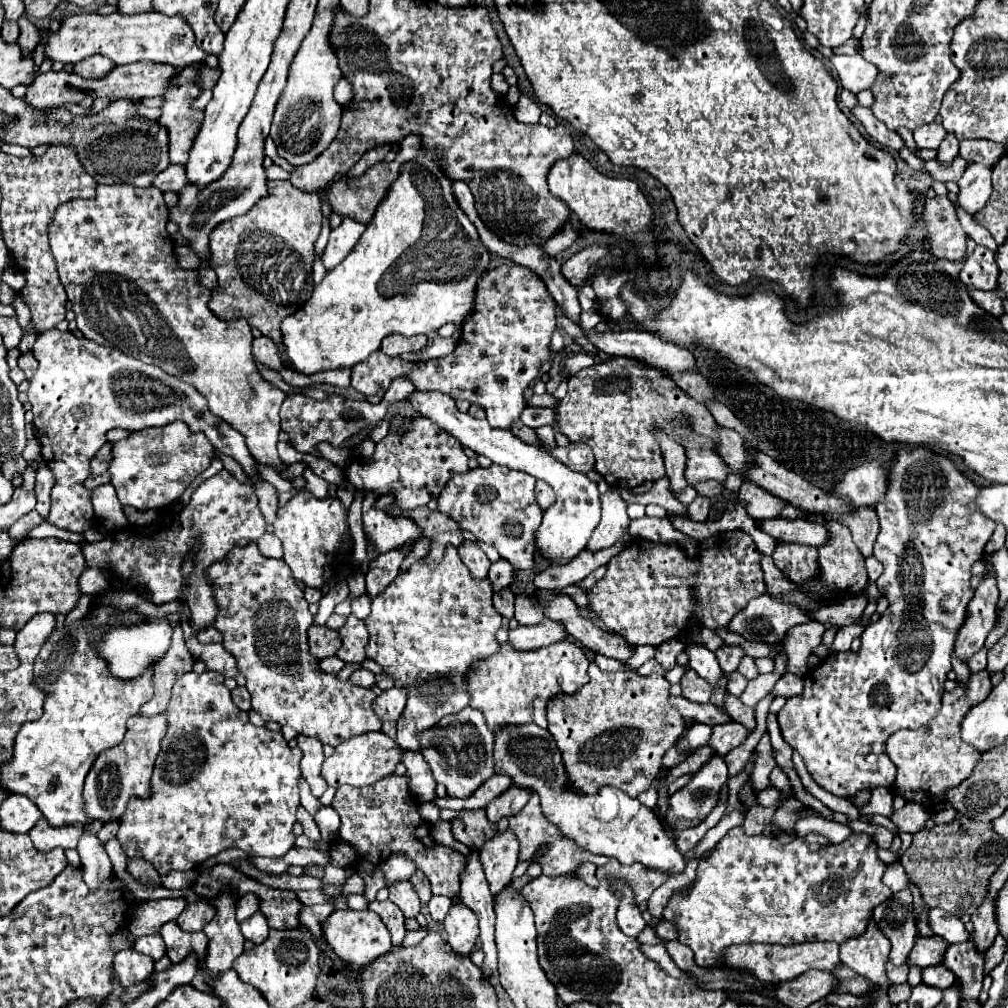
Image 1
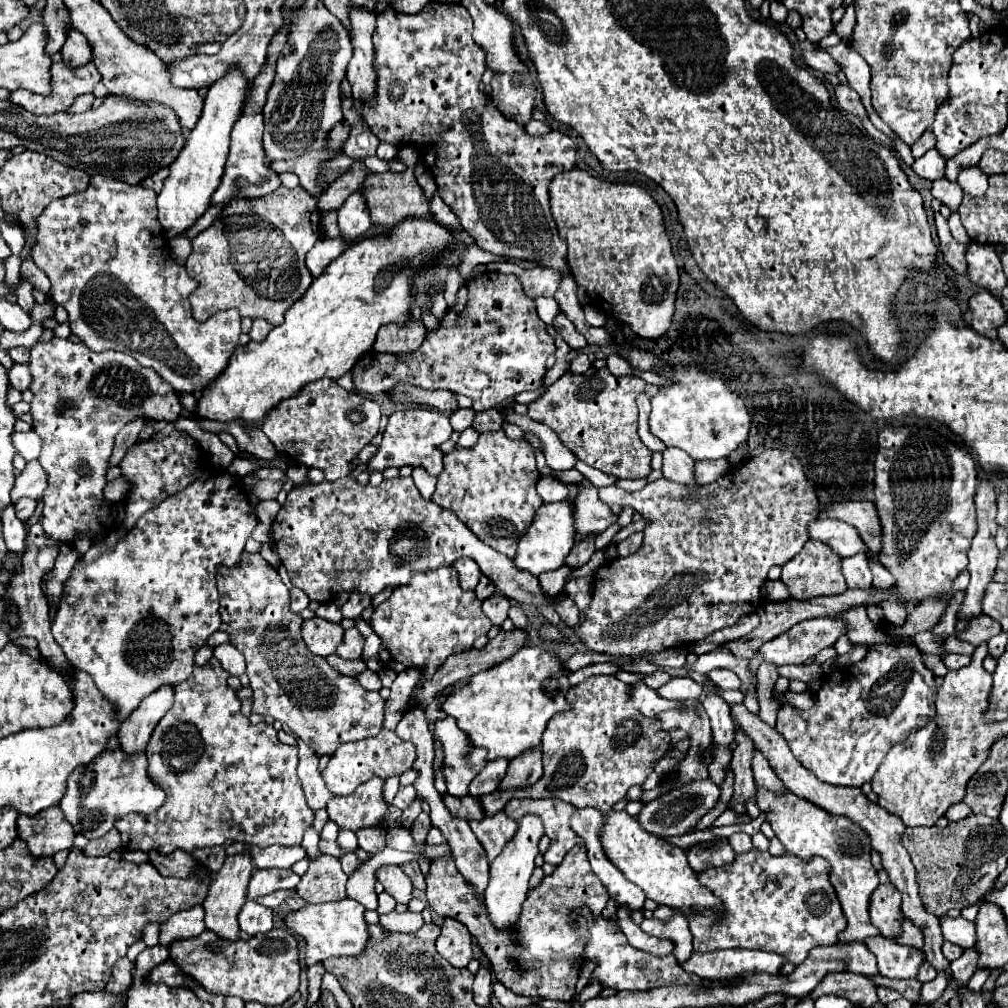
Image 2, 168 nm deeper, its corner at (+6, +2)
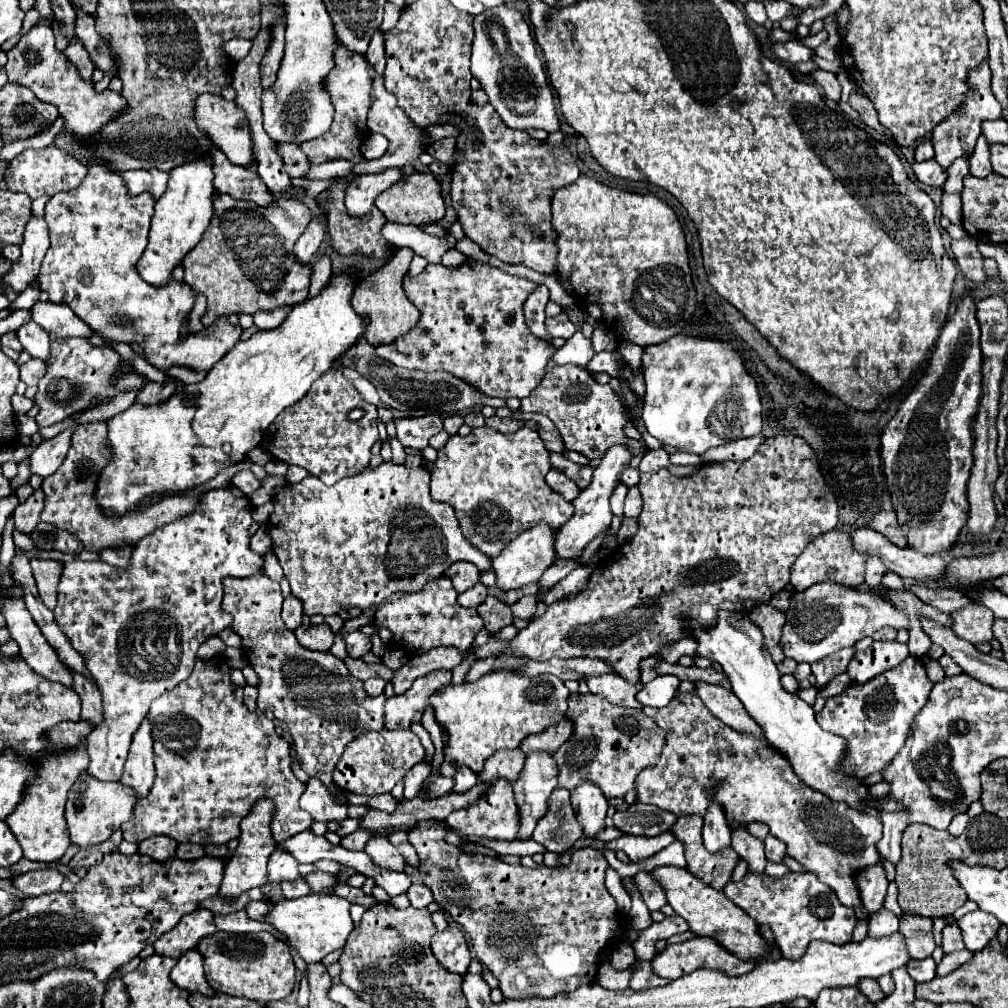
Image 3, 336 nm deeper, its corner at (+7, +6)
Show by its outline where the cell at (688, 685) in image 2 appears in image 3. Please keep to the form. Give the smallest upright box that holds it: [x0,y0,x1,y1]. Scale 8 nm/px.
[638,675,680,707]

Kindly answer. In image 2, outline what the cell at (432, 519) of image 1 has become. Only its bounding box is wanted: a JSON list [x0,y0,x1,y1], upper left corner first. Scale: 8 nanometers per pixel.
[271,477,557,607]

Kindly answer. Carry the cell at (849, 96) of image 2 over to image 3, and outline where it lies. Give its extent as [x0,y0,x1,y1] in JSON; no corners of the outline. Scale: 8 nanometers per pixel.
[810,69,840,101]

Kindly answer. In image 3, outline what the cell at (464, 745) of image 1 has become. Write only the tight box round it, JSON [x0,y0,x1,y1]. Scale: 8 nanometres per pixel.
[452,769,478,793]

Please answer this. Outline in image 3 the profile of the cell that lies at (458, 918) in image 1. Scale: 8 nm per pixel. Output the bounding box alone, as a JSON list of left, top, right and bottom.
[432,927,472,975]

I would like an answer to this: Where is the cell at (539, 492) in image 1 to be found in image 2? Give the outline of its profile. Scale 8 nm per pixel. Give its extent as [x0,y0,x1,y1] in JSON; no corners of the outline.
[537,475,567,503]

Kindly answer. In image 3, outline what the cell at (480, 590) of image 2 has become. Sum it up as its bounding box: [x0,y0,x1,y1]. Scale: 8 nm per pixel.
[458,583,486,607]

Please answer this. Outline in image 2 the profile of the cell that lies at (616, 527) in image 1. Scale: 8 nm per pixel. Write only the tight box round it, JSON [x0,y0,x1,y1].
[565,535,597,569]

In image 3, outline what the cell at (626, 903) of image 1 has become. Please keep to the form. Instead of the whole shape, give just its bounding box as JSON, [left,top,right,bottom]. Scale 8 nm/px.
[570,783,608,837]

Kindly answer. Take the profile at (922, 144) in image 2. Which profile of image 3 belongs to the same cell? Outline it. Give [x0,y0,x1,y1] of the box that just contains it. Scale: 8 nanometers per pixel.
[916,139,934,161]

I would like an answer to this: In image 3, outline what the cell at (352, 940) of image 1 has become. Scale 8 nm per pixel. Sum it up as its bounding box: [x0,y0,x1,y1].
[266,893,354,963]

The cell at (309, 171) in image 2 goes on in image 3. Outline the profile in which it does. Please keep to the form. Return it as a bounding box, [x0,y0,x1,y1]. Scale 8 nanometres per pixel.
[301,41,374,165]

